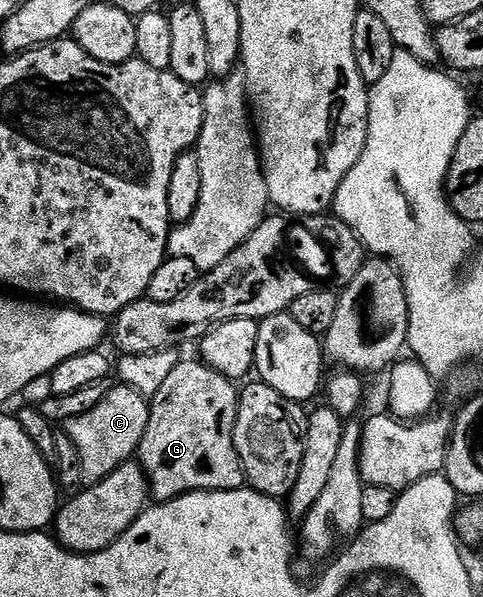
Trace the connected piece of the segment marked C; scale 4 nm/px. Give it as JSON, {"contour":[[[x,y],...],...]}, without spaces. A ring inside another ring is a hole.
{"contour":[[[115,385],[89,413],[67,420],[65,430],[73,445],[77,445],[84,484],[100,483],[113,473],[113,469],[128,462],[138,452],[141,437],[145,437],[145,425],[149,425],[150,412],[151,404],[147,397],[131,387]]]}

